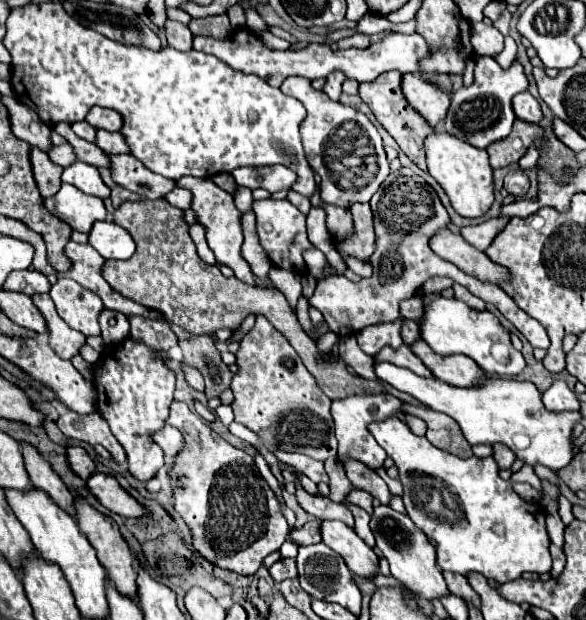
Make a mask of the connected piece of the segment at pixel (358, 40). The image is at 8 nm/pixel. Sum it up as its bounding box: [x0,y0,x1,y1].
[330,33,370,50]

